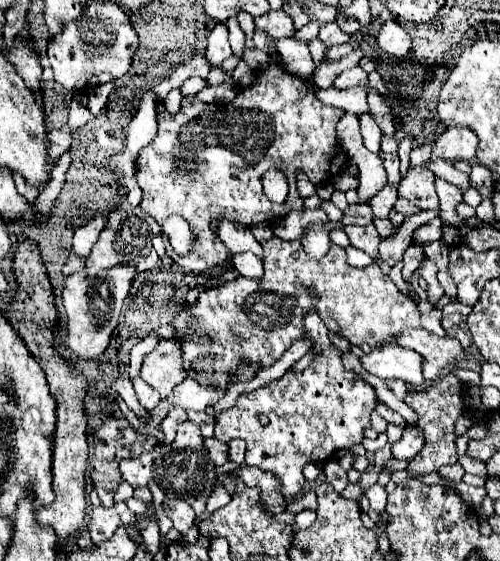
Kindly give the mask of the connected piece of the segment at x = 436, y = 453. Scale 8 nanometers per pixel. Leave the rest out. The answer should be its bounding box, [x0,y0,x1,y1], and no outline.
[404,373,474,475]

